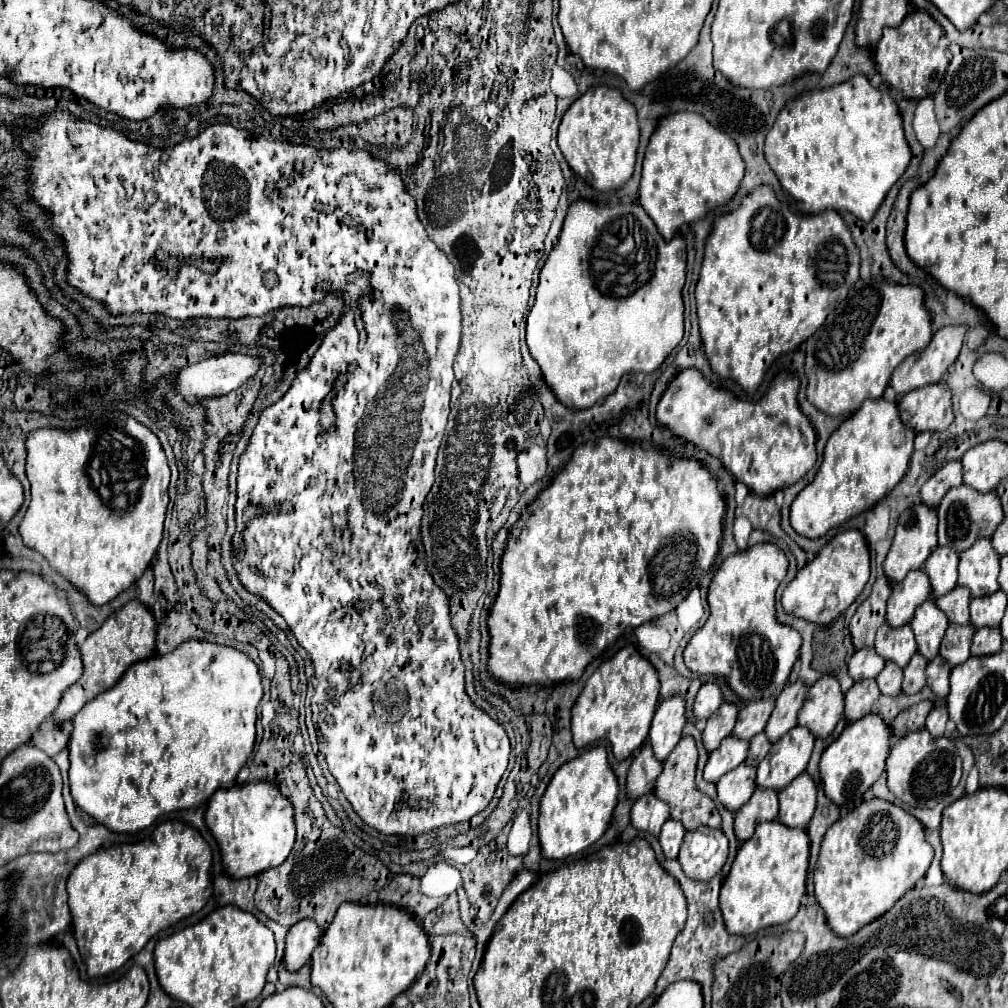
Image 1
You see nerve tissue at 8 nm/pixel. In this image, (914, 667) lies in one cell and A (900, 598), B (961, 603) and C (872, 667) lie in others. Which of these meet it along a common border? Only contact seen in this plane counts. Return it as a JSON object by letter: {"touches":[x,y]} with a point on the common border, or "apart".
{"A":"apart","B":"apart","C":"apart"}

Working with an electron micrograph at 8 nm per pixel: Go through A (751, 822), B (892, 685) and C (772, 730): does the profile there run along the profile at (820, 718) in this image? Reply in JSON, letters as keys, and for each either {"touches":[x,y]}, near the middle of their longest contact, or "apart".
{"A":"apart","B":"apart","C":{"touches":[800,706]}}

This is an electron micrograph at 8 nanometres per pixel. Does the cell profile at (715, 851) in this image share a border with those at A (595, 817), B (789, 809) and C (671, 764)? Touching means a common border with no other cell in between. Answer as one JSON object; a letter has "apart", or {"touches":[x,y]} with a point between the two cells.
{"A":"apart","B":"apart","C":{"touches":[704,825]}}

